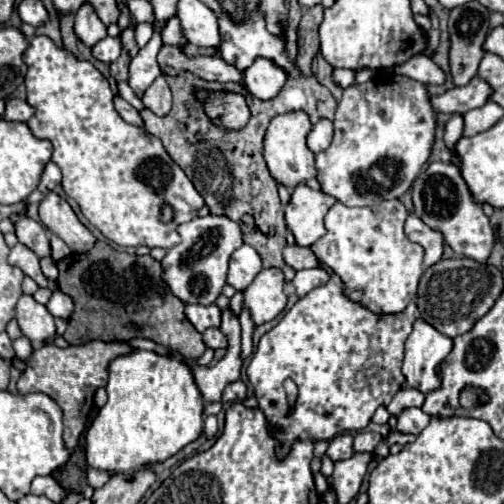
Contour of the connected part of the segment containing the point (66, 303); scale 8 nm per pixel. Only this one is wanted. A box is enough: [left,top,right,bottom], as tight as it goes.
[46,291,73,319]

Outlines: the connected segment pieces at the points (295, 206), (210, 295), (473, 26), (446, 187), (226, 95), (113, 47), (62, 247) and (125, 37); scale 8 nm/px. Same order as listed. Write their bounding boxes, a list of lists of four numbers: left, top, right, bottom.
[[285,183,335,247],[161,215,243,305],[449,1,491,85],[411,161,493,261],[195,89,251,129],[91,37,121,63],[49,235,71,261],[122,25,139,57]]

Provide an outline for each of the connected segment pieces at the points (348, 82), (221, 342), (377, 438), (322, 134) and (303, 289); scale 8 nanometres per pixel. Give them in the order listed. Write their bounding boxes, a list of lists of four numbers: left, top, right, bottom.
[[331,69,355,89],[203,327,227,349],[353,431,381,453],[307,119,333,155],[291,267,329,297]]

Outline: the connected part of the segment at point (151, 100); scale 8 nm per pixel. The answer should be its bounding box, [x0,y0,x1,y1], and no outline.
[143,77,171,115]

